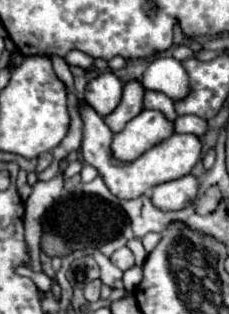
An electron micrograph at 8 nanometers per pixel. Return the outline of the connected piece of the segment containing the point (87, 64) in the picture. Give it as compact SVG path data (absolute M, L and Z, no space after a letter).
M70 51L64 59L68 61L68 65L78 65L82 69L92 69L92 65L94 65L94 59L82 51Z

